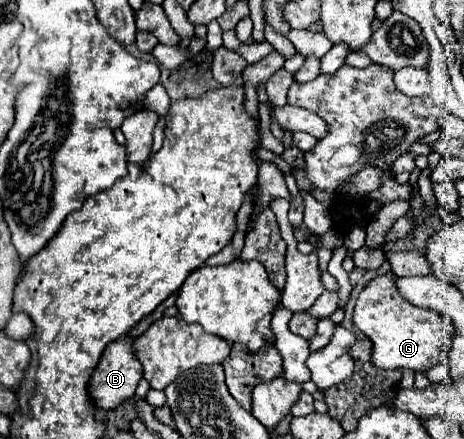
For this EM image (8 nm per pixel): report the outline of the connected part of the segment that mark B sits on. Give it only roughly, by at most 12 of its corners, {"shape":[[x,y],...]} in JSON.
{"shape":[[128,337],[112,341],[88,387],[96,409],[134,397],[142,365]]}

